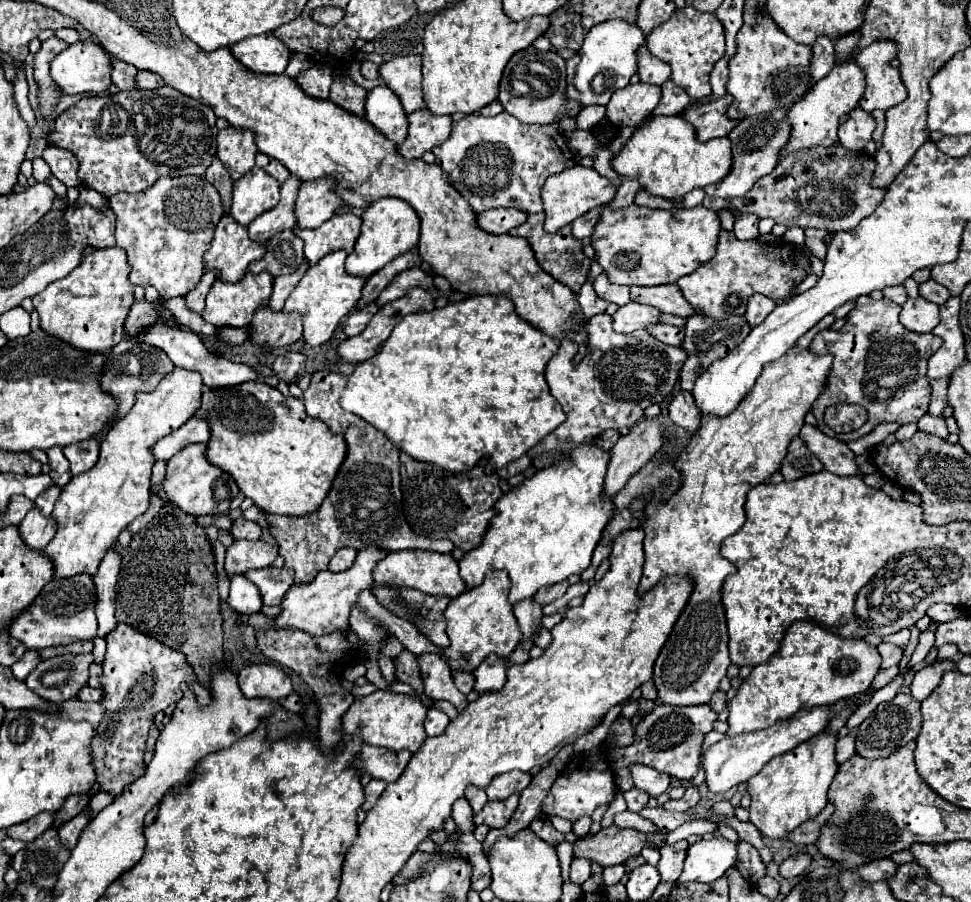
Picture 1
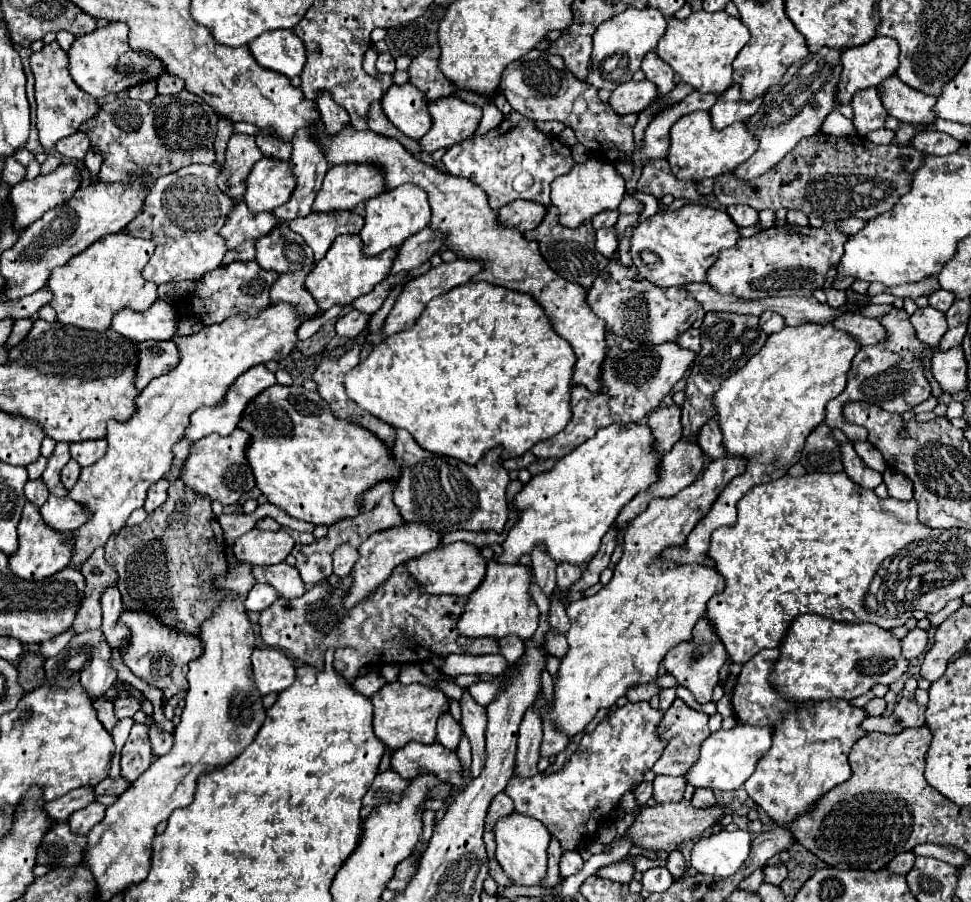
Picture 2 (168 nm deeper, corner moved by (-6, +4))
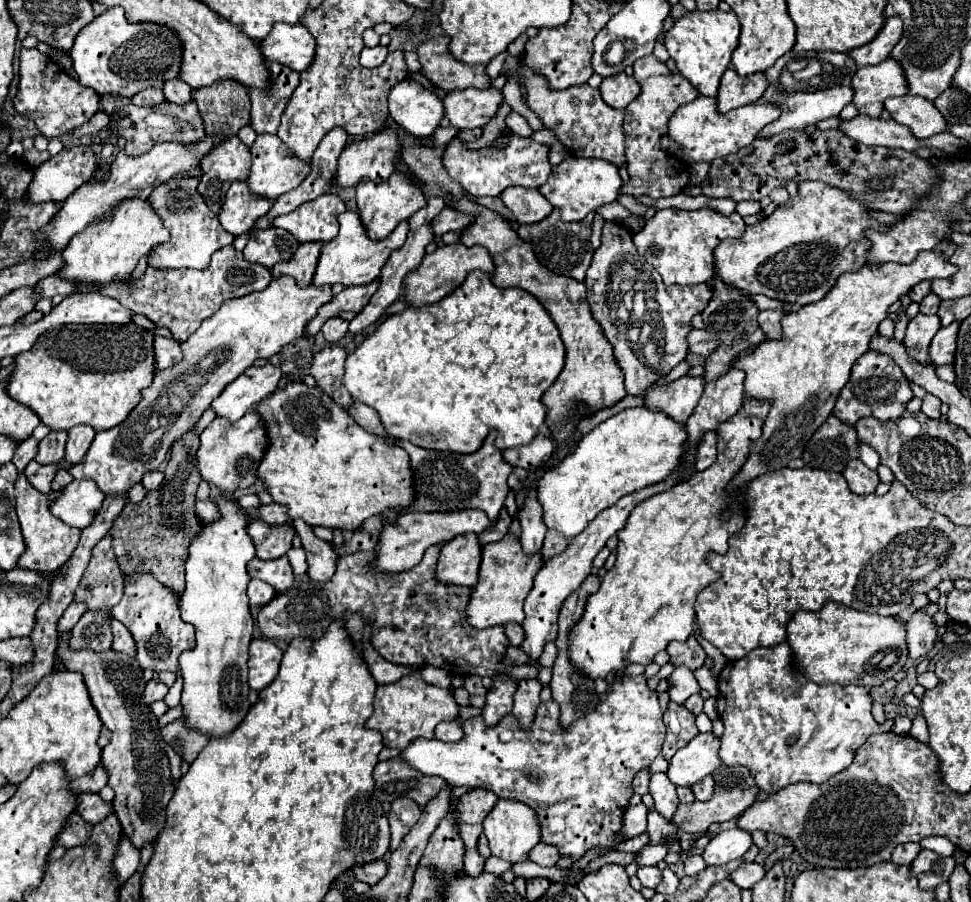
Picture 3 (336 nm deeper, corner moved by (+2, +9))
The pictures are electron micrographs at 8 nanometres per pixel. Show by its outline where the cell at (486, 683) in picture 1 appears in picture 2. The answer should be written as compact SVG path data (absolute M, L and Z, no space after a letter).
M502 637L502 641L498 641L498 645L500 645L500 655L510 665L516 663L524 653L524 641L518 641L518 637Z

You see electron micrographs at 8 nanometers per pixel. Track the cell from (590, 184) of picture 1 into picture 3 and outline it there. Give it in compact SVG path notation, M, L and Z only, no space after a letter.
M570 156L558 166L552 168L546 184L540 188L540 192L548 198L548 202L562 210L562 220L566 222L578 222L588 212L594 212L596 208L614 202L618 198L622 186L622 178L618 174L618 168L606 160L598 158L582 158L582 156Z

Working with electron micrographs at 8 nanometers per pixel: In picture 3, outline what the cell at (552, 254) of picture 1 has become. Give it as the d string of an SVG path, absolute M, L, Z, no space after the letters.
M558 208L552 210L550 216L546 216L544 220L536 222L536 224L528 224L528 226L520 226L518 234L524 242L532 244L532 250L536 254L536 258L546 266L550 268L552 272L556 274L562 274L562 276L570 276L578 282L584 282L586 278L586 270L590 266L590 260L592 260L592 254L594 254L594 248L590 244L590 232L592 232L592 218L594 214L588 214L584 220L580 222L562 222L560 220L560 212Z

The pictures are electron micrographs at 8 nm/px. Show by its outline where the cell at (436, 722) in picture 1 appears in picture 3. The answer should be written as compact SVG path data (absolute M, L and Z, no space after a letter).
M442 722L436 728L436 738L442 742L458 742L462 740L462 736L464 736L464 730L458 722Z

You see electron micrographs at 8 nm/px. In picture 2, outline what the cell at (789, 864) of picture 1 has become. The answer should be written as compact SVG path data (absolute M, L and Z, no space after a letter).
M784 863L780 865L768 865L764 869L764 877L766 877L766 883L772 883L772 885L780 885L788 875L788 867Z

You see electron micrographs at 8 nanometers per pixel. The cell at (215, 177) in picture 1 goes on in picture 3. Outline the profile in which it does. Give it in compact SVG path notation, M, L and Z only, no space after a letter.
M220 80L192 92L204 118L206 134L232 136L250 124L250 96L248 88L234 80Z

